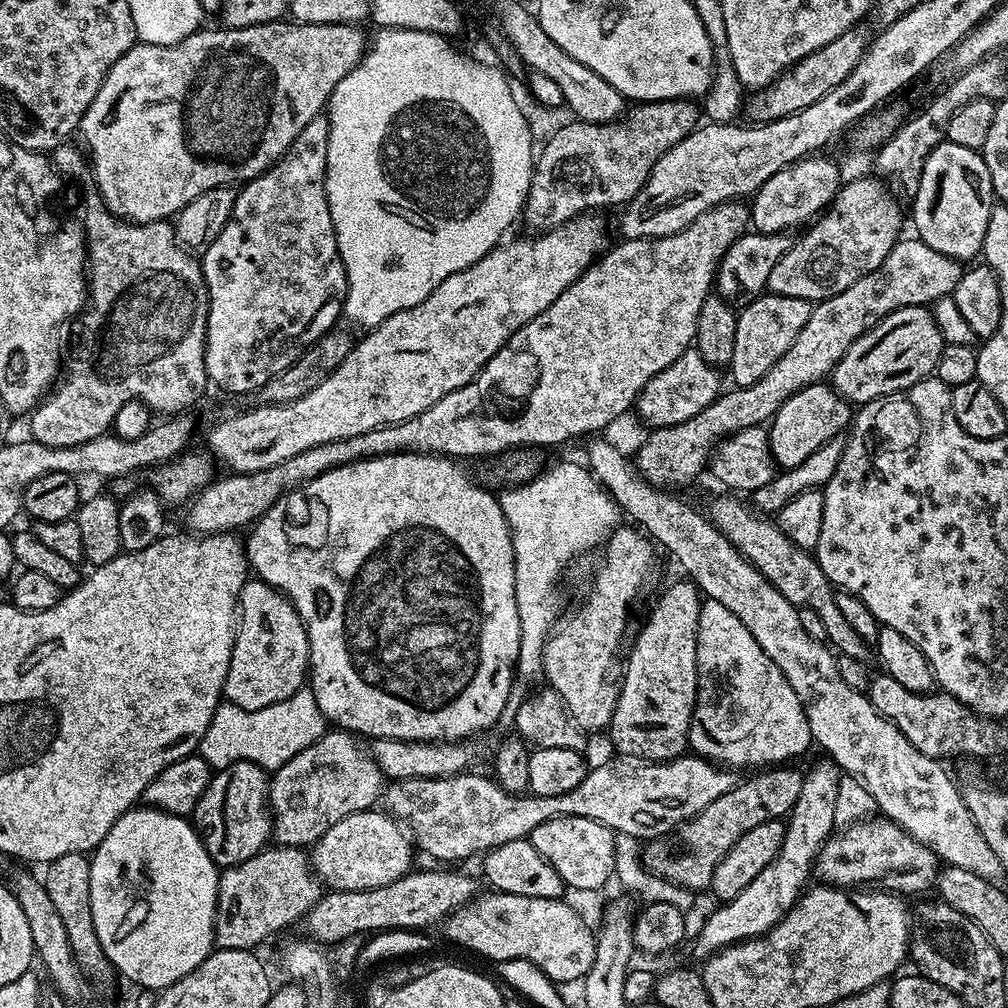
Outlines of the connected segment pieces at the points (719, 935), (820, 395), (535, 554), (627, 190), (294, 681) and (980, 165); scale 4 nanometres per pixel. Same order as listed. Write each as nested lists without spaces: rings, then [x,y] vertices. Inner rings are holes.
[[[820,758],[812,769],[804,772],[798,802],[794,802],[792,811],[786,817],[784,837],[778,854],[758,874],[758,878],[746,886],[746,890],[742,890],[733,900],[711,909],[702,930],[695,933],[693,940],[696,941],[692,944],[694,955],[707,958],[730,944],[763,936],[788,915],[788,911],[800,899],[802,889],[809,883],[808,875],[813,875],[814,865],[824,845],[829,843],[833,835],[834,806],[838,802],[841,783],[839,766],[827,758]]]
[[[831,383],[811,384],[798,390],[793,396],[786,398],[784,405],[767,425],[768,445],[773,461],[784,470],[797,468],[799,464],[806,462],[806,458],[810,458],[810,454],[814,454],[814,450],[818,450],[818,446],[837,439],[853,419],[853,405],[838,395]]]
[[[583,463],[552,464],[531,480],[500,492],[498,499],[514,546],[514,578],[520,619],[520,649],[516,659],[519,678],[513,679],[512,693],[504,707],[504,716],[513,718],[518,706],[530,692],[520,681],[532,684],[544,671],[544,643],[552,625],[560,619],[560,575],[575,556],[599,549],[617,527],[622,513],[615,500],[600,486]]]
[[[685,98],[682,100],[649,100],[647,102],[640,102],[635,105],[636,108],[627,113],[623,118],[616,120],[613,123],[604,124],[588,124],[581,122],[573,122],[574,124],[564,124],[548,141],[544,144],[544,149],[539,149],[538,155],[534,160],[534,171],[532,173],[532,185],[528,191],[528,197],[524,199],[524,207],[522,209],[522,220],[525,220],[533,229],[533,233],[539,234],[542,232],[548,232],[552,228],[562,226],[568,220],[572,220],[578,215],[591,213],[593,210],[604,210],[600,208],[608,208],[611,204],[617,204],[617,206],[623,206],[628,203],[629,200],[633,200],[638,194],[638,190],[642,190],[642,186],[646,182],[648,175],[654,170],[654,166],[658,162],[658,158],[662,154],[666,154],[666,150],[670,150],[670,146],[678,146],[678,142],[682,142],[682,138],[689,136],[693,130],[698,127],[698,119],[696,120],[696,110],[698,114],[698,108],[692,104],[691,99]]]
[[[259,578],[245,580],[238,597],[238,627],[236,641],[230,658],[230,670],[226,674],[223,699],[229,704],[237,704],[246,710],[262,710],[262,706],[274,706],[274,702],[290,698],[300,688],[305,687],[310,672],[308,659],[308,630],[282,592],[277,592]]]
[[[945,139],[932,151],[930,158],[926,158],[918,190],[910,200],[915,235],[926,242],[926,246],[934,246],[934,250],[955,260],[977,259],[982,250],[982,238],[986,238],[986,222],[990,222],[993,203],[990,170],[983,155]]]

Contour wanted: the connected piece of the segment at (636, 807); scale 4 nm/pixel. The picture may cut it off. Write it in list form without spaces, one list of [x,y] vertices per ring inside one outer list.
[[[685,754],[675,760],[663,762],[641,762],[631,758],[615,758],[605,764],[589,767],[588,772],[566,794],[553,796],[534,796],[531,794],[513,794],[501,788],[491,775],[479,776],[473,770],[465,770],[452,776],[414,777],[412,780],[396,780],[389,783],[382,793],[382,808],[389,816],[406,825],[411,839],[424,852],[429,852],[436,860],[464,860],[467,856],[479,857],[492,849],[502,846],[502,842],[514,842],[531,837],[532,832],[542,822],[555,816],[577,816],[590,818],[602,826],[632,834],[633,838],[647,842],[659,840],[673,832],[682,824],[687,824],[697,816],[710,802],[722,798],[738,783],[735,771],[706,760],[695,754]]]

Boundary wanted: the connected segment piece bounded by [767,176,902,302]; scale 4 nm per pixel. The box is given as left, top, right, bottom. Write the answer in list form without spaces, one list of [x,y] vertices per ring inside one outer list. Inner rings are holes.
[[[864,176],[862,178],[856,178],[848,183],[848,181],[837,192],[835,199],[832,201],[830,207],[806,230],[808,231],[800,240],[793,241],[791,247],[788,248],[786,254],[778,260],[777,265],[773,270],[770,270],[770,276],[767,278],[767,289],[775,296],[802,298],[809,302],[819,302],[825,300],[828,297],[833,297],[834,294],[841,293],[842,290],[846,290],[847,286],[852,286],[858,278],[865,277],[866,274],[872,273],[885,261],[885,258],[889,256],[890,250],[893,249],[896,241],[901,237],[902,232],[900,228],[902,226],[902,212],[900,210],[900,203],[895,195],[889,190],[887,183],[879,177],[873,176],[870,178]]]

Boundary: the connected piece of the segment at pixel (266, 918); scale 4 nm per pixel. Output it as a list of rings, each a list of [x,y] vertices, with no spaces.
[[[265,846],[258,854],[254,854],[254,858],[246,858],[246,862],[238,862],[220,872],[216,895],[215,947],[255,949],[255,944],[262,943],[267,936],[290,927],[295,920],[303,921],[321,897],[322,881],[312,871],[310,856],[305,849]]]

